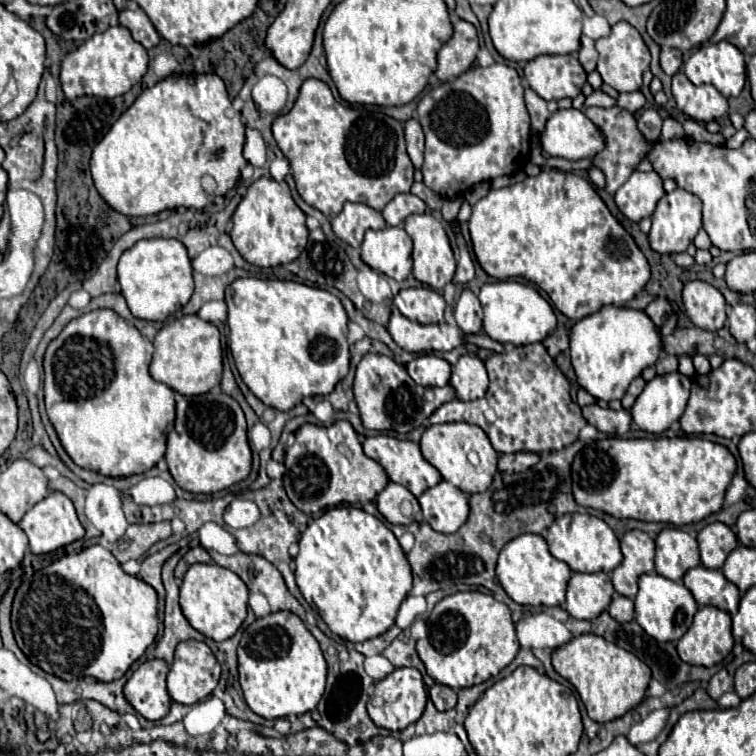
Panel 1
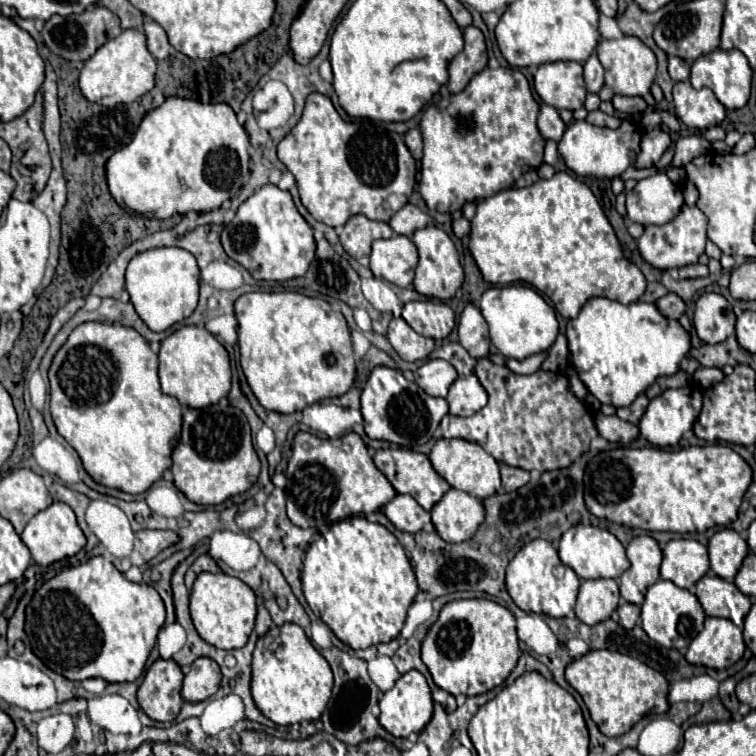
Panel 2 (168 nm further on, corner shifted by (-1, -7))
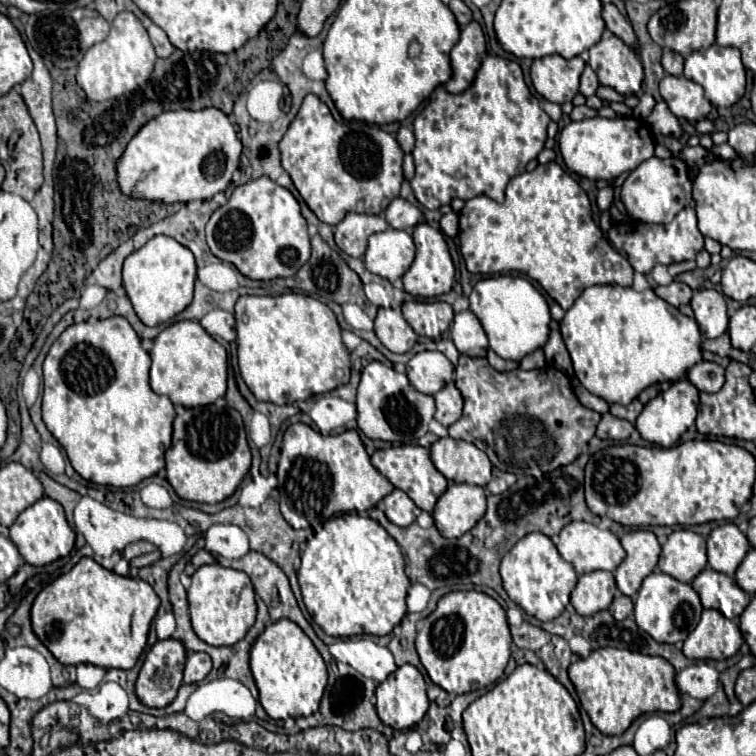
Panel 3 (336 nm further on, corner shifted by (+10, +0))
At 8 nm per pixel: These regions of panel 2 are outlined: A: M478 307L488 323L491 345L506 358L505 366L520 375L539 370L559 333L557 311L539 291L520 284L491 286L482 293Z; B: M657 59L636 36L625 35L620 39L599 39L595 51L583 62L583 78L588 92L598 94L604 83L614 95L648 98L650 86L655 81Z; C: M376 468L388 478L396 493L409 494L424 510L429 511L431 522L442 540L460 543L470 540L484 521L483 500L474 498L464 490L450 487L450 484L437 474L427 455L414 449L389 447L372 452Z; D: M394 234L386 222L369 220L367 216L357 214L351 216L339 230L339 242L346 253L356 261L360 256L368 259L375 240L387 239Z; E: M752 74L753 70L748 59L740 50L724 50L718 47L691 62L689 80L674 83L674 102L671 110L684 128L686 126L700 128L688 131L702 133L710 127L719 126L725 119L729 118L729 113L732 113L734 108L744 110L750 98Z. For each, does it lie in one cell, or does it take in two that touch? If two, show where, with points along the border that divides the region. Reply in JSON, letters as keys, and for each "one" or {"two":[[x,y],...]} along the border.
{"A":{"two":[[546,351],[529,355],[521,360],[506,358]]},"B":{"two":[[595,50],[604,70],[605,82]]},"C":{"two":[[451,487],[439,499],[429,510]]},"D":"one","E":{"two":[[689,80],[695,89],[700,89],[704,86],[709,87],[728,113]]}}

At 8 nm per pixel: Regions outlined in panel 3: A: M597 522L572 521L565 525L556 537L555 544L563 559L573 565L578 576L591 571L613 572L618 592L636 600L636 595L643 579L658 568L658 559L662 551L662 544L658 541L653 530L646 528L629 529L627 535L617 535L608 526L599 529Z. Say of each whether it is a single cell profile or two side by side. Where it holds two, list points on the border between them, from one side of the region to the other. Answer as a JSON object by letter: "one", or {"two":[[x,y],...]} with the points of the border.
{"A":{"two":[[619,535],[620,545],[625,552],[625,556],[613,572]]}}

